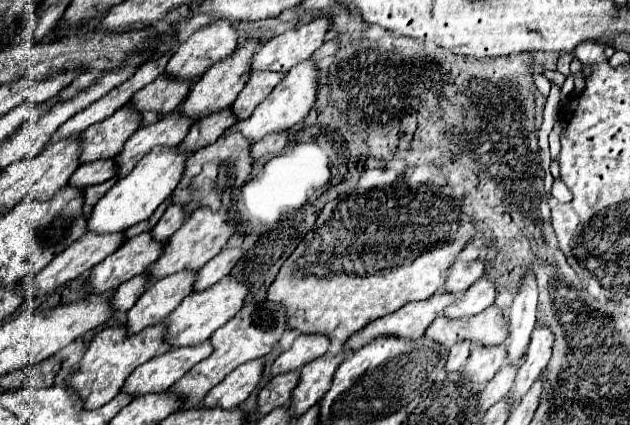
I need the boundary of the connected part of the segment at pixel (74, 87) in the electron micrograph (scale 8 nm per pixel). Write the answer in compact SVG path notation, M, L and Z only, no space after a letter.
M84 72L84 74L80 74L68 88L64 88L64 90L58 94L58 98L60 98L60 100L68 100L68 96L72 98L74 94L78 94L78 92L84 90L86 86L90 86L96 78L98 78L98 76L96 76L94 72Z

